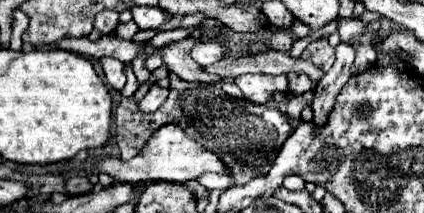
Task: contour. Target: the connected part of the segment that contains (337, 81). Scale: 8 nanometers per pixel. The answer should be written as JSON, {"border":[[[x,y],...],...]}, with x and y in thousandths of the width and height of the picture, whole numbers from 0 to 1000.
{"border":[[[800,207],[795,216],[795,282],[781,310],[781,329],[757,366],[757,385],[743,413],[743,460],[738,460],[738,563],[757,592],[781,526],[790,488],[790,451],[809,413],[809,394],[828,357],[828,310],[833,310],[837,254],[823,207]]]}

